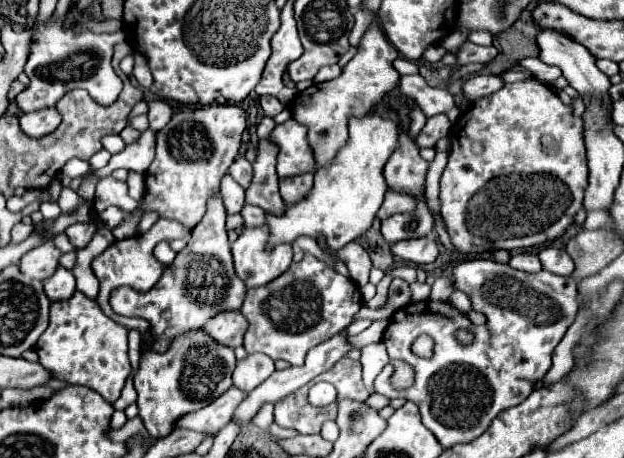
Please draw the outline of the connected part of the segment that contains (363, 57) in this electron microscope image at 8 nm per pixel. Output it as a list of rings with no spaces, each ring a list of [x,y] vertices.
[[[378,20],[370,24],[366,30],[358,54],[342,68],[342,74],[330,82],[312,84],[304,92],[298,92],[296,98],[290,104],[292,118],[308,128],[308,144],[316,158],[316,168],[322,168],[324,164],[330,164],[332,158],[338,154],[338,150],[348,140],[348,116],[364,116],[370,112],[374,104],[380,104],[382,98],[396,88],[400,74],[392,66],[398,58],[396,48],[388,44],[386,36],[378,28]]]

